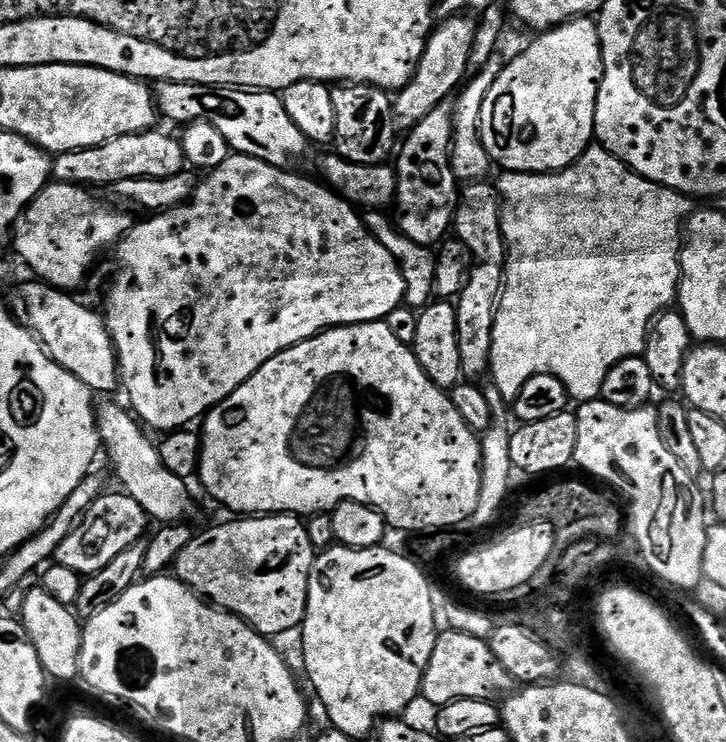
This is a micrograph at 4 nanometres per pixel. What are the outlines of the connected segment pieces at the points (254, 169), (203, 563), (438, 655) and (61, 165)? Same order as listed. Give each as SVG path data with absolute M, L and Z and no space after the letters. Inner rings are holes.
M229 154L226 162L222 162L222 166L211 169L207 173L208 176L197 183L196 188L192 191L192 196L186 204L179 204L177 208L171 208L165 212L157 212L149 215L148 220L133 223L132 229L126 233L120 243L115 245L116 252L116 277L112 280L112 289L108 292L108 301L102 307L102 315L110 338L116 347L116 361L120 367L120 383L122 392L128 395L127 403L130 405L131 411L138 417L141 425L147 426L149 429L157 428L160 434L167 434L183 429L191 420L199 421L207 416L208 411L214 406L218 406L226 398L230 398L230 394L234 394L234 390L238 390L238 386L242 386L242 382L249 380L254 373L262 370L262 366L266 366L266 362L270 362L270 358L274 358L279 352L284 352L290 346L306 342L310 338L317 336L319 332L324 332L328 328L341 328L347 324L375 324L377 322L387 321L388 315L404 304L404 295L406 294L406 282L402 278L402 270L398 266L398 262L394 262L394 254L390 254L390 250L386 250L386 246L382 246L382 242L378 242L378 238L374 238L374 234L370 234L367 224L364 222L363 215L350 203L346 202L337 192L325 186L319 179L307 180L304 176L295 176L292 170L276 168L273 164L262 162L253 156L242 156L239 154Z
M287 514L228 518L225 524L216 524L205 532L197 531L192 541L178 554L174 575L187 588L193 588L209 604L242 618L256 632L269 638L284 636L303 625L306 602L310 590L310 574L318 550L310 542L307 523L301 517Z
M445 630L437 635L434 642L434 654L430 654L430 662L424 671L420 696L432 703L433 709L446 706L458 698L496 698L499 692L508 694L513 691L514 681L506 666L494 658L491 643L482 637Z
M149 130L136 134L126 134L106 141L93 148L79 148L59 153L52 160L53 181L62 184L111 186L126 178L170 178L185 171L184 146L179 139L167 136L161 130Z

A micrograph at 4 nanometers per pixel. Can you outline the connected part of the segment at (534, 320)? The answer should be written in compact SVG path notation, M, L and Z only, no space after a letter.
M589 146L561 172L504 172L501 177L498 199L506 249L506 284L516 289L512 296L508 290L500 293L491 383L502 392L502 398L511 402L522 394L522 386L530 378L550 374L570 385L573 401L599 400L608 371L626 358L643 356L656 317L677 303L680 245L686 221L694 211L693 197L642 178L599 146Z

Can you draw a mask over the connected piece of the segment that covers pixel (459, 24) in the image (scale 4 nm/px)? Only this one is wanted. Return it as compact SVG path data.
M452 14L444 18L441 24L439 21L433 27L428 45L418 62L416 73L412 75L411 82L395 93L392 110L396 117L397 129L407 130L418 126L418 122L422 122L422 118L426 118L430 110L445 103L449 99L447 96L452 91L455 93L465 83L469 75L468 63L476 37L476 25L477 21L467 15Z

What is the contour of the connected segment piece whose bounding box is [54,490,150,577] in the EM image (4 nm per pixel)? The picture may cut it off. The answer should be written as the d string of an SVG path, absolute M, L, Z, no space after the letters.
M122 490L115 491L100 496L89 506L87 514L68 535L66 542L58 546L55 563L70 566L70 570L80 573L81 577L92 576L98 570L102 570L102 566L114 562L114 558L118 558L122 550L145 539L149 531L148 524L150 525L150 517L146 510L138 506L138 502L134 502L134 498L130 498Z

